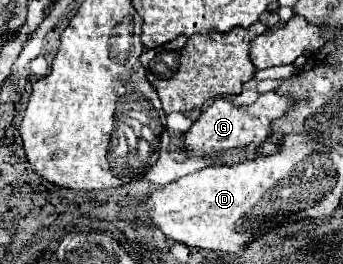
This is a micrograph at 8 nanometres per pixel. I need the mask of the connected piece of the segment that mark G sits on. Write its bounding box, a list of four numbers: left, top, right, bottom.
[184,92,294,156]

